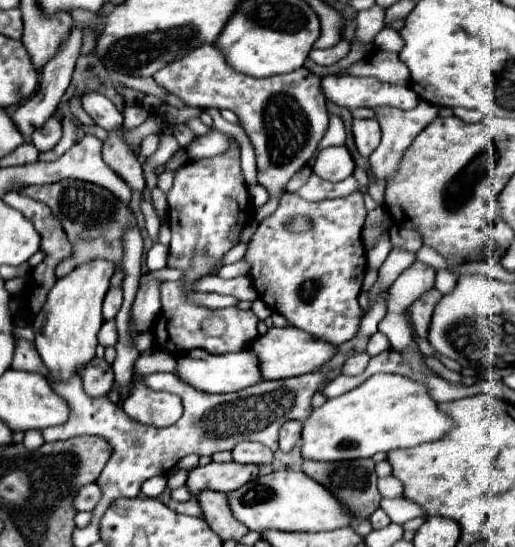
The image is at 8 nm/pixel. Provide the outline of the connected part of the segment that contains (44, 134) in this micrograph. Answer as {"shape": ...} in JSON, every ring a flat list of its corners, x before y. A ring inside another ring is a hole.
{"shape":[[52,117,52,119,48,119,40,129,36,129,36,131,32,133,30,143,32,143,40,153,44,153,44,151,50,151,50,149,60,141,60,137,62,137,62,123]]}

